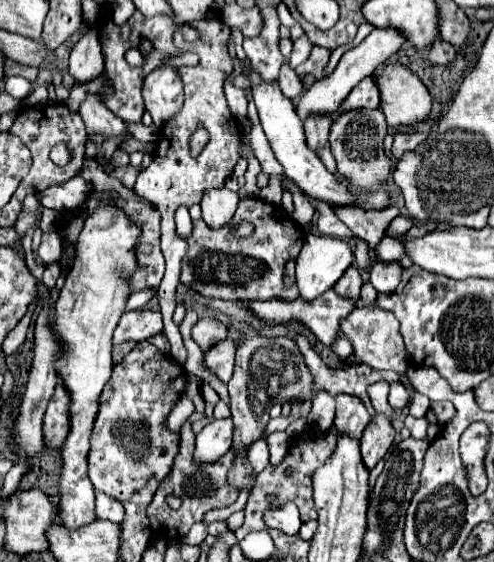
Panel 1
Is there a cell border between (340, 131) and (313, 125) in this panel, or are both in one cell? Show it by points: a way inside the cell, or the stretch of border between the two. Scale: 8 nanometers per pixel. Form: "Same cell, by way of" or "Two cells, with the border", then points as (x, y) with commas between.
Two cells, with the border (335, 117), (333, 124), (330, 128), (329, 143), (331, 153), (333, 154), (333, 157), (336, 161), (337, 172)

